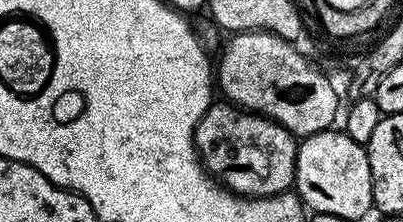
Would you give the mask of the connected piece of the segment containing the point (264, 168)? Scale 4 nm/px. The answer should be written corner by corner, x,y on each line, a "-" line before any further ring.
213,102
202,114
194,139
204,171
238,196
277,196
296,183
297,137
268,116
245,112
227,102

